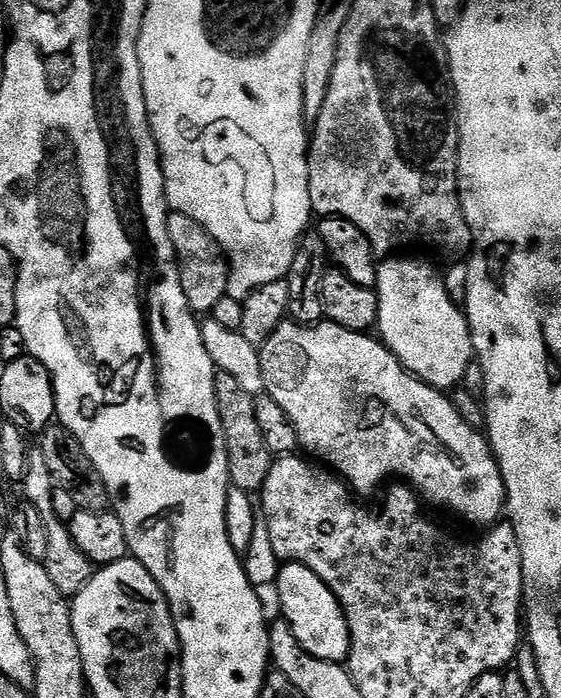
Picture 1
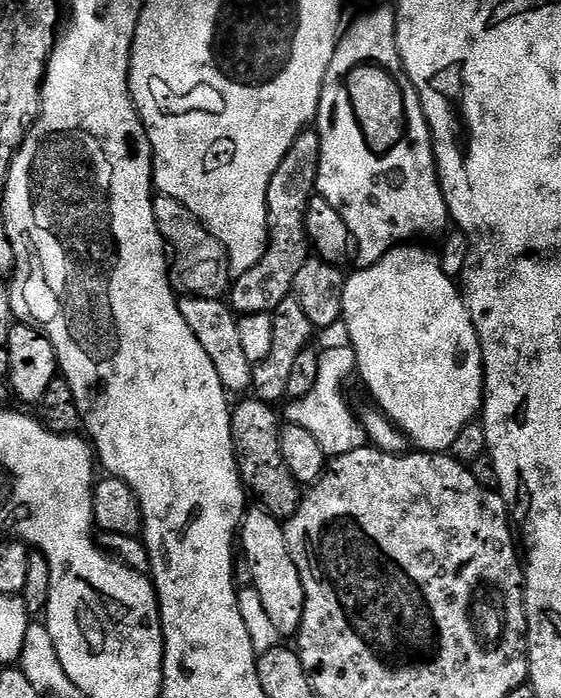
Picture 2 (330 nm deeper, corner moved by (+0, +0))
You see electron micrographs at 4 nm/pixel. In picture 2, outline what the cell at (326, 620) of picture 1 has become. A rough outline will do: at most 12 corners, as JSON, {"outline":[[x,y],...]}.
{"outline":[[249,507],[238,532],[281,638],[302,626],[304,591],[284,524]]}

